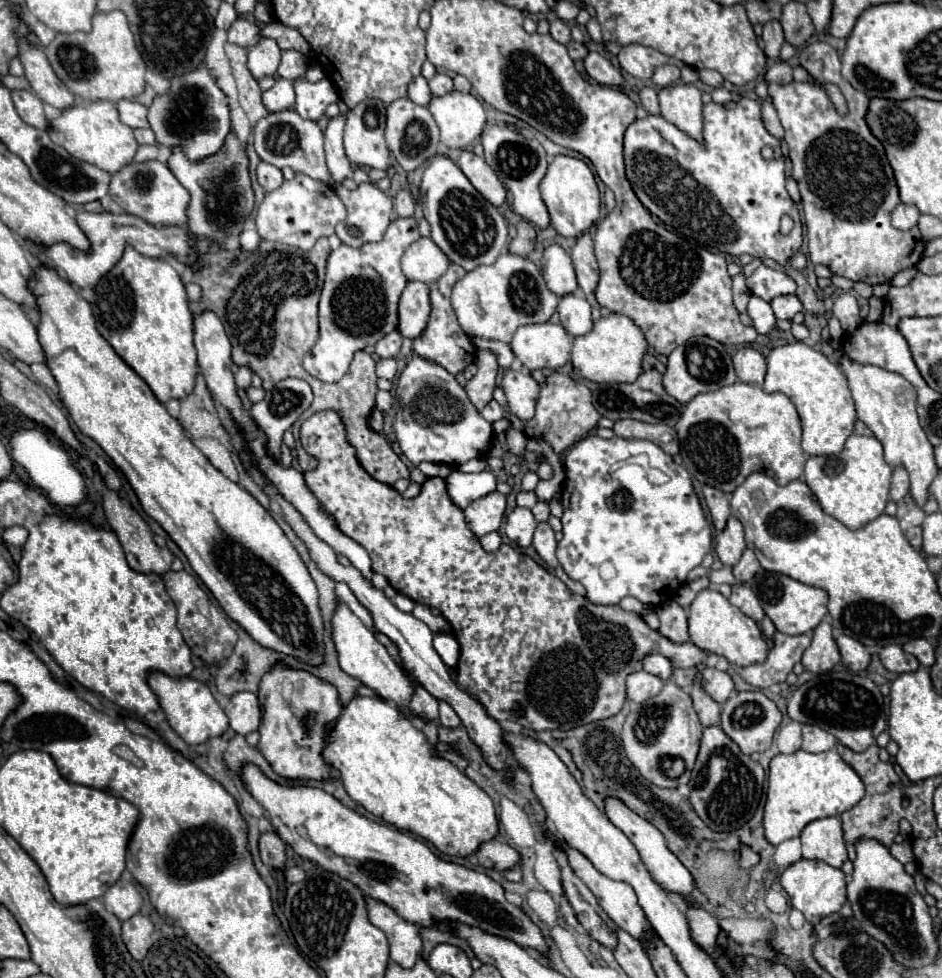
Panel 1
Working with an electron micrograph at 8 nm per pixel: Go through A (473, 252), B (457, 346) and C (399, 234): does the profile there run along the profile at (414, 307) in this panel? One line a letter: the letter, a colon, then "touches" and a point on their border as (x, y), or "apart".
A: apart
B: touches (428, 315)
C: touches (397, 305)

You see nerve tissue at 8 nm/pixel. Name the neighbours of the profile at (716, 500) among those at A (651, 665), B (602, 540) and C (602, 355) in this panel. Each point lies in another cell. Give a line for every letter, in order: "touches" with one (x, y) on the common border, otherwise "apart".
A: apart
B: touches (710, 524)
C: apart

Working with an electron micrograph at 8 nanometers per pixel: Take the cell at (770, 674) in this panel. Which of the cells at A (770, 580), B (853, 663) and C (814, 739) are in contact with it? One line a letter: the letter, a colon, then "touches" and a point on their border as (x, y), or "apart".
A: touches (793, 634)
B: apart
C: apart

